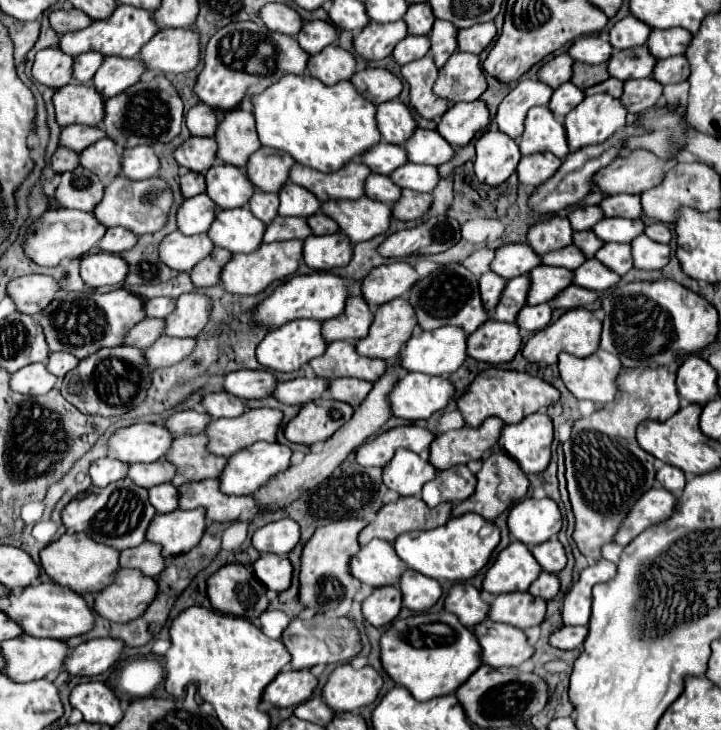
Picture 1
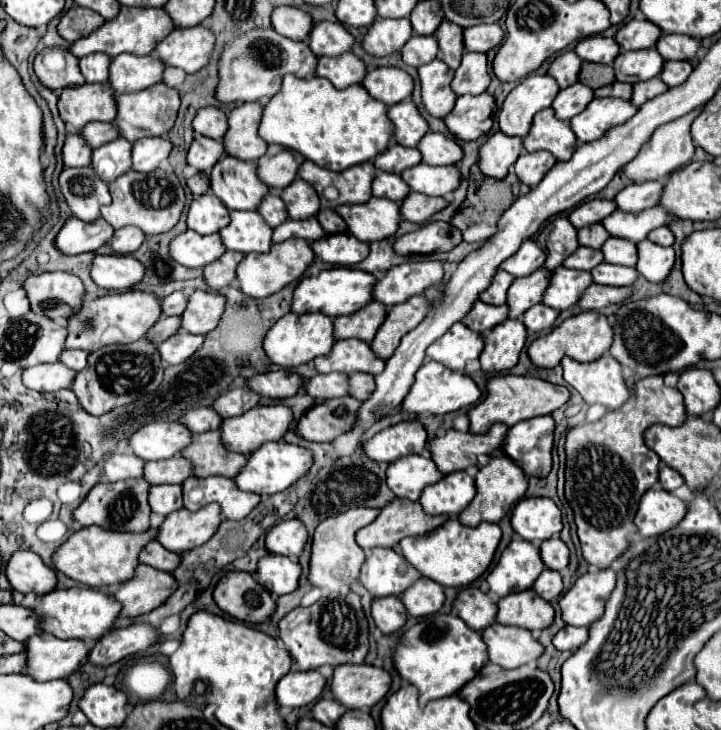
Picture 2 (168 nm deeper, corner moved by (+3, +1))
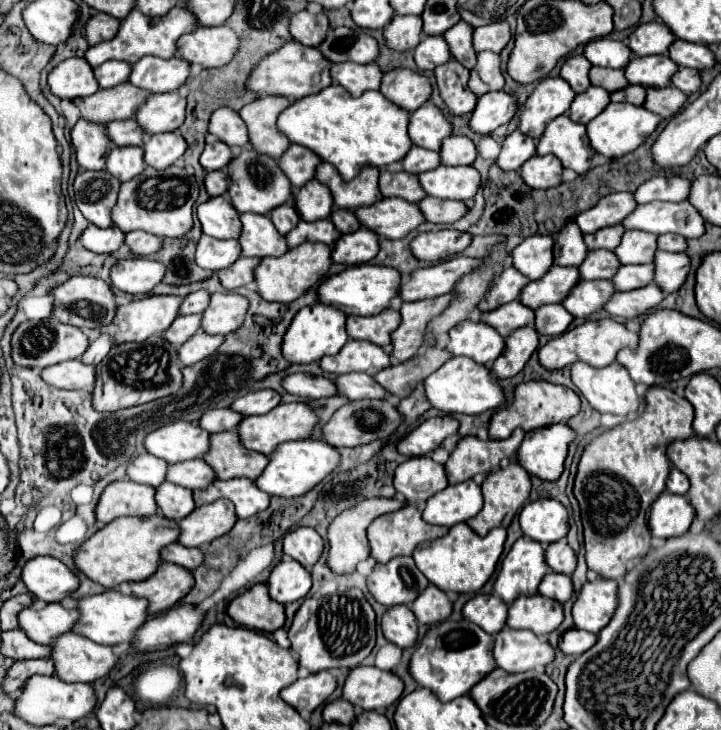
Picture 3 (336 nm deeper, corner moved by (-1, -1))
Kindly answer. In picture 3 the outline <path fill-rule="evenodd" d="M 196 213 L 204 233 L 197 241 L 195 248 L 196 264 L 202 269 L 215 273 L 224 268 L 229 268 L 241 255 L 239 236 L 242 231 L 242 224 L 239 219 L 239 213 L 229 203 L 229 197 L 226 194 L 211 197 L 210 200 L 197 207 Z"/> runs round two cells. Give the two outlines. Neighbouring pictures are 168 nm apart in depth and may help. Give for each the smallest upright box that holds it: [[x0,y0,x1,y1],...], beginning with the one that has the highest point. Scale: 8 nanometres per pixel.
[[197,195,242,240],[195,234,241,271]]

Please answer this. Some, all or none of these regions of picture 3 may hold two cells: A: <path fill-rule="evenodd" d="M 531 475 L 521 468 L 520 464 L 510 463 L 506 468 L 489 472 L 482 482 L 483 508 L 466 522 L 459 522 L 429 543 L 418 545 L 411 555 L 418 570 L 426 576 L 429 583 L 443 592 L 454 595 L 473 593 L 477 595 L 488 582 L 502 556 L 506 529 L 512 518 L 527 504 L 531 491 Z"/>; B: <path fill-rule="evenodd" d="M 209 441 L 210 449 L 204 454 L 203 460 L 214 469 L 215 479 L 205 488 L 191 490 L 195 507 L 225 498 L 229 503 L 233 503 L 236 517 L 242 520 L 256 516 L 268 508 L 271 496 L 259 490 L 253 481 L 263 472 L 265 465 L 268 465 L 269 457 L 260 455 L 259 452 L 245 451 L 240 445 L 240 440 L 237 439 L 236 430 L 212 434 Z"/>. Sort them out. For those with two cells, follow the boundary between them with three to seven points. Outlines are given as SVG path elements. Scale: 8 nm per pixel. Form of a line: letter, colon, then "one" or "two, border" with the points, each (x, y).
A: two, border (464, 523), (480, 535), (485, 534), (496, 526), (501, 526), (505, 529)
B: two, border (215, 479), (247, 477), (252, 481)

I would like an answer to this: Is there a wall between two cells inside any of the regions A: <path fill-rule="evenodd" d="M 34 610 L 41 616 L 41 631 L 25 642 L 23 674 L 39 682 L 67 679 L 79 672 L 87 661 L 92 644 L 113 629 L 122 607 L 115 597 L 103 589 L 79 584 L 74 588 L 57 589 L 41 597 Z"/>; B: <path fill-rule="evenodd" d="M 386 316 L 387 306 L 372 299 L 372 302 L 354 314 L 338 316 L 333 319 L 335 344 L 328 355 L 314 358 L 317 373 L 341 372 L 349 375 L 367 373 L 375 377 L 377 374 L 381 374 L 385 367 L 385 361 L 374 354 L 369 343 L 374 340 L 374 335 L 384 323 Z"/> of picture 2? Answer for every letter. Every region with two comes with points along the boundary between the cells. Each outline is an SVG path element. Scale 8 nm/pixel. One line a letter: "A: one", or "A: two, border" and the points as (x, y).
A: two, border (41, 631), (53, 633), (64, 639), (79, 638), (90, 642)
B: two, border (335, 340), (356, 338), (368, 343)

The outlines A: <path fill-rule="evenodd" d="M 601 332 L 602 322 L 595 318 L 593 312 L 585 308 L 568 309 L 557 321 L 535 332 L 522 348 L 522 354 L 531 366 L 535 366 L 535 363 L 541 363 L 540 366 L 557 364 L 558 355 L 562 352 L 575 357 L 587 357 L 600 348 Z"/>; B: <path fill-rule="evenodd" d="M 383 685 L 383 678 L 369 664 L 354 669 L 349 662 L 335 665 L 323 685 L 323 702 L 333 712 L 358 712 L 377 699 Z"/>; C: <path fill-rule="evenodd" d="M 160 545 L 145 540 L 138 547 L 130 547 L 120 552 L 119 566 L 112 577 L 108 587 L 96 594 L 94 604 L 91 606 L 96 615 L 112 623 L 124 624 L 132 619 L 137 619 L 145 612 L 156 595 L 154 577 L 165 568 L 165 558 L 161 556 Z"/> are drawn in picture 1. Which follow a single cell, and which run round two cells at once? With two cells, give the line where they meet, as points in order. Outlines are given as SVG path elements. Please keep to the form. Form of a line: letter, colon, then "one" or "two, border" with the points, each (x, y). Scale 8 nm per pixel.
A: one
B: one
C: two, border (120, 568), (133, 568), (153, 578)

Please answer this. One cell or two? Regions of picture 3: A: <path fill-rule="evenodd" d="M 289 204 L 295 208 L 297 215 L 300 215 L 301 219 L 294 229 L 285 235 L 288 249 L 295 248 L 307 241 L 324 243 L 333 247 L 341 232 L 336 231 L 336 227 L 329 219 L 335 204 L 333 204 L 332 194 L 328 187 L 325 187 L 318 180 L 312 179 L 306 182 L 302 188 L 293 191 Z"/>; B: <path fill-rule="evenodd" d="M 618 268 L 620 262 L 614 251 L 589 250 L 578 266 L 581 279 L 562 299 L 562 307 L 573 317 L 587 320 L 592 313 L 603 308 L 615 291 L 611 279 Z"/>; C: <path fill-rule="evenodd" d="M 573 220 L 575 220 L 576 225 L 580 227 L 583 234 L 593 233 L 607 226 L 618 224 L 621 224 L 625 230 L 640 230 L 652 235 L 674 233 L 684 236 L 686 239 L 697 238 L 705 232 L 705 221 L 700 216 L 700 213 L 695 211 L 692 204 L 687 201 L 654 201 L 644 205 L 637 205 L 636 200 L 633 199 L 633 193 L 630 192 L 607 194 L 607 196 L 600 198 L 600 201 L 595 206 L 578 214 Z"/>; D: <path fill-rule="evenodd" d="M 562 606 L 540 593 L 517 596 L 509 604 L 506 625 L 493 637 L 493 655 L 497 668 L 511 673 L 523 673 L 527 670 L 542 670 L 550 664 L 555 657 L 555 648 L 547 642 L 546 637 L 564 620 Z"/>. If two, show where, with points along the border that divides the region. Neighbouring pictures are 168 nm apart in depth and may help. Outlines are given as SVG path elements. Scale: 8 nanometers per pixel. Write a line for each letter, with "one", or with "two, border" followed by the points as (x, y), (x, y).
A: two, border (328, 218), (324, 217), (313, 221), (300, 219)
B: two, border (581, 279), (605, 278), (610, 280)
C: two, border (637, 205), (628, 214), (621, 223)
D: two, border (506, 625), (516, 629), (529, 629), (545, 638)

